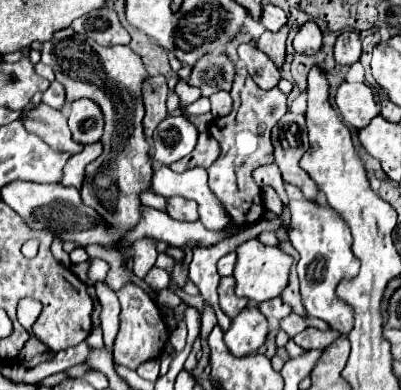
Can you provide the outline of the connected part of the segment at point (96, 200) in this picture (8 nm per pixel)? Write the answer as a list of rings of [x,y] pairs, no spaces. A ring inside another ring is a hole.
[[[67,27],[53,33],[53,37],[43,43],[41,61],[53,69],[57,81],[65,87],[67,101],[89,97],[101,107],[105,115],[105,133],[101,137],[105,151],[85,169],[81,201],[87,207],[93,207],[105,219],[105,225],[117,231],[129,231],[129,227],[141,219],[139,197],[149,191],[149,179],[153,179],[149,143],[143,135],[145,109],[141,101],[141,83],[147,77],[147,71],[141,57],[125,45],[101,47],[93,39]],[[95,55],[107,57],[95,61]]]

